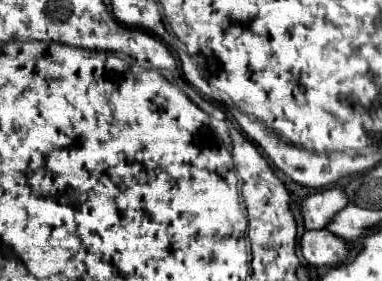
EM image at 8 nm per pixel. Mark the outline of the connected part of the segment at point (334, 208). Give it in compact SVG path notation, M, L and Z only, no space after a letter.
M329 188L303 200L303 218L309 230L325 228L351 200L343 188Z

